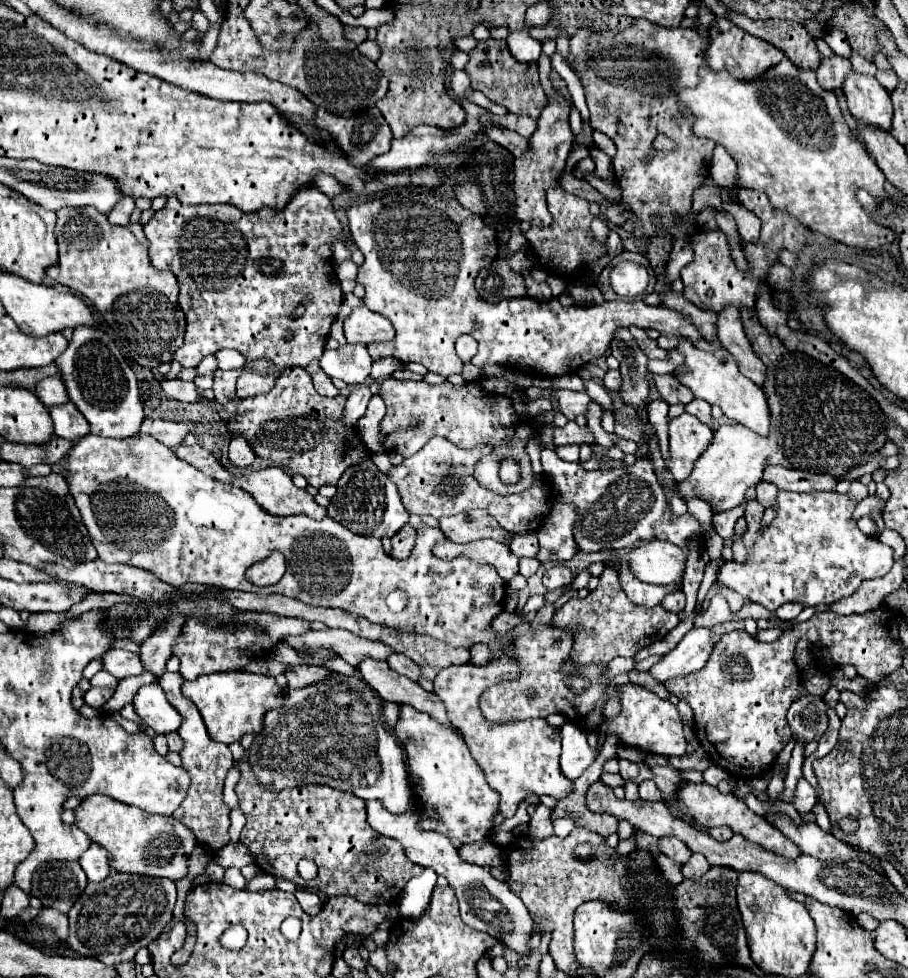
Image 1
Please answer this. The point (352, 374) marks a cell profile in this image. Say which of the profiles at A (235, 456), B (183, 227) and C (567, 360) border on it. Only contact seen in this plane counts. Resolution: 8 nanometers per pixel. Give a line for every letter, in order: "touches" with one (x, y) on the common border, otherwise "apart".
A: apart
B: touches (321, 367)
C: touches (368, 354)

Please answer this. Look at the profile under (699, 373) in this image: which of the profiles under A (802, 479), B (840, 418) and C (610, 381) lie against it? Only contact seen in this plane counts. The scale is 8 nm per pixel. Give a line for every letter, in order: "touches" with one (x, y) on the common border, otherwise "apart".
A: apart
B: touches (769, 418)
C: apart

